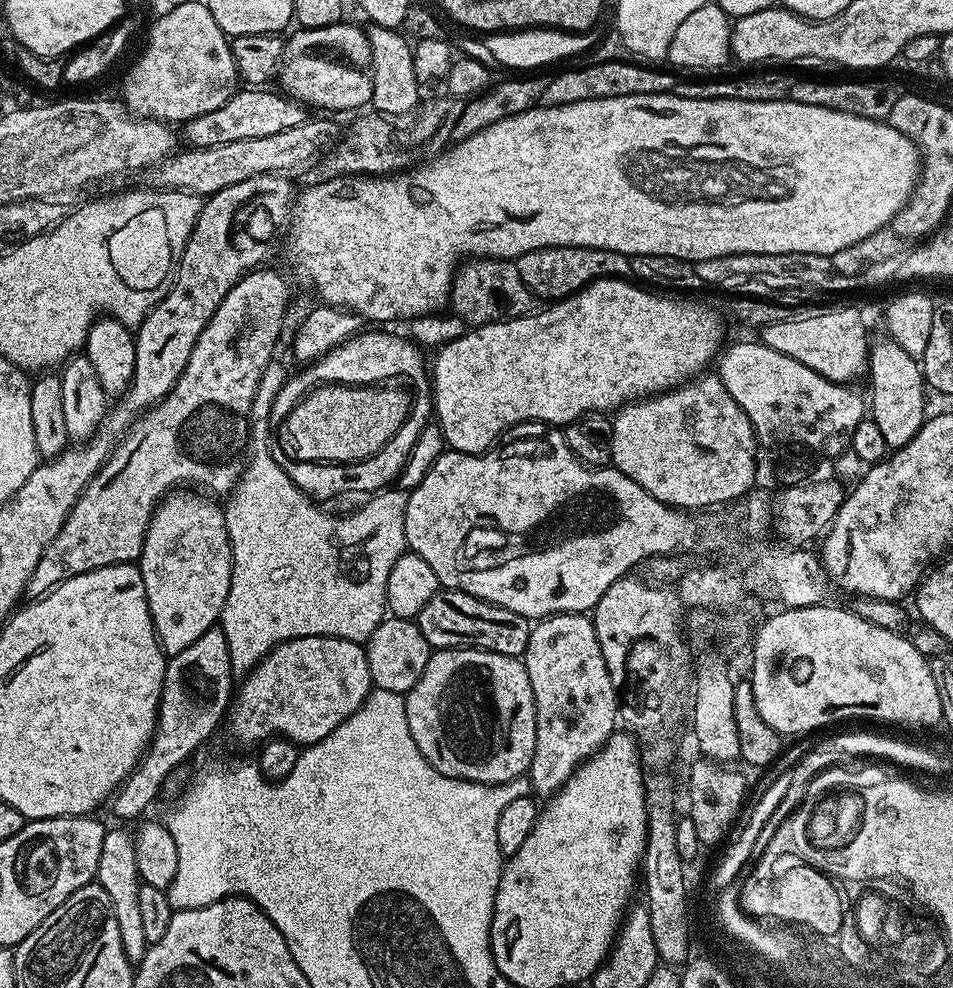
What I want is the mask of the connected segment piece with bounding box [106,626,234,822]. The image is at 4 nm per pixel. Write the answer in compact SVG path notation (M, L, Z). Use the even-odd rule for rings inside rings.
M219 626L211 628L186 650L171 657L165 665L164 679L159 718L149 748L135 770L106 801L106 808L120 822L142 815L151 806L168 776L215 732L219 723L223 723L234 694L225 632Z

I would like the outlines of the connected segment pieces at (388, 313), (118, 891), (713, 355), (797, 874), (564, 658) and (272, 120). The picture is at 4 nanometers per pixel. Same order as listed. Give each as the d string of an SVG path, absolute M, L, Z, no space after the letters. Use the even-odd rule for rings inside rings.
M672 92L630 94L618 98L594 98L566 106L527 108L505 120L484 124L481 129L481 132L466 137L461 144L453 143L446 154L421 163L424 165L417 172L404 170L383 178L356 174L351 178L323 180L321 184L309 183L308 189L295 197L287 229L288 256L296 263L297 270L316 287L327 307L355 312L365 321L409 322L418 316L439 313L443 309L440 307L449 303L454 269L465 258L515 262L522 254L543 248L601 248L620 252L629 258L662 254L693 262L738 254L822 254L831 257L887 229L895 215L912 198L921 169L920 149L915 141L884 120L871 120L858 114L827 109L826 106L803 105L790 99L750 102L734 98L699 100Z
M109 827L102 838L102 858L98 858L98 870L95 883L110 894L110 906L114 906L114 918L118 918L118 934L122 934L122 950L132 965L139 965L140 959L148 953L146 930L142 926L142 910L138 907L138 890L141 878L138 874L138 857L134 854L136 846L135 835L127 832L127 827Z
M609 278L596 280L593 284L588 284L587 287L583 288L581 292L575 292L564 300L549 303L547 306L533 312L531 316L523 316L513 320L499 320L493 324L481 324L465 331L463 336L441 347L435 353L437 356L433 360L431 357L430 360L434 420L444 431L445 445L451 451L478 456L489 451L507 433L508 429L515 428L518 424L539 422L549 426L567 426L588 415L588 413L612 414L634 400L642 400L661 392L668 392L672 388L679 388L681 384L688 383L689 380L701 375L707 369L704 367L711 360L713 363L717 359L722 348L720 339L724 336L723 318L714 309L703 308L700 304L691 304L688 300L691 299L673 298L668 294L657 294L655 291L649 290L628 278Z
M785 852L771 857L770 866L773 876L780 880L788 890L780 891L777 896L760 890L759 875L753 873L743 883L742 906L746 913L755 918L780 918L783 923L793 924L814 933L820 938L834 938L839 935L842 916L840 916L840 894L832 884L833 879L821 869L806 863L793 853Z
M559 612L557 616L545 616L542 620L537 620L532 624L532 633L530 642L526 642L526 650L522 657L522 663L526 674L530 678L530 690L534 694L534 706L536 707L536 741L534 742L534 758L532 764L528 767L527 777L532 782L532 792L537 797L551 798L559 792L560 787L573 776L578 770L580 764L584 764L591 756L604 747L604 744L612 733L618 728L618 693L614 682L610 678L610 670L606 670L606 658L602 658L602 646L598 642L596 627L592 624L591 615L581 614L579 612Z
M264 86L241 87L230 98L218 106L218 110L210 110L210 114L202 114L198 118L187 121L183 125L184 136L192 148L204 148L225 145L226 142L245 141L250 138L267 138L284 130L302 126L309 119L310 112L305 105L291 100L279 90L267 92Z

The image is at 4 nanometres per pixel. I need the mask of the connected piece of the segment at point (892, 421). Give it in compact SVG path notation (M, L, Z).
M883 338L871 345L868 354L866 380L872 383L872 400L870 396L870 419L878 426L882 438L886 438L889 449L895 450L906 446L918 434L924 425L924 392L926 381L921 361L906 354L890 338Z

